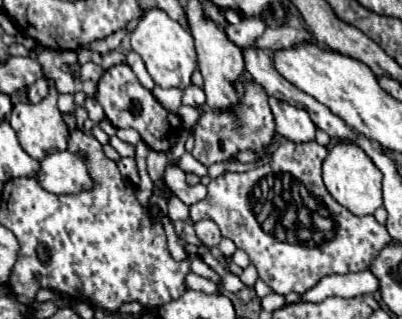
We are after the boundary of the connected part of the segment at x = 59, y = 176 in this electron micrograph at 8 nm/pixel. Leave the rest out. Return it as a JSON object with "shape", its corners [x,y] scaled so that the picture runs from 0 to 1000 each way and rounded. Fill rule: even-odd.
{"shape":[[[172,473],[122,480],[102,505],[92,567],[122,605],[201,605],[231,592],[231,561],[206,498]]]}

